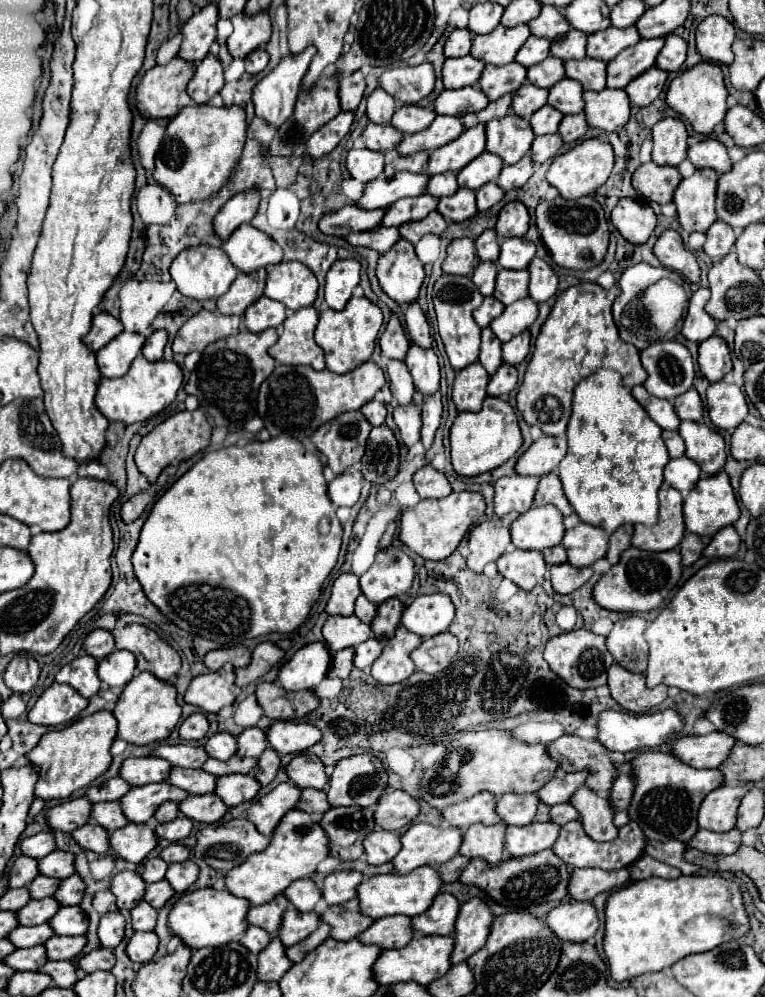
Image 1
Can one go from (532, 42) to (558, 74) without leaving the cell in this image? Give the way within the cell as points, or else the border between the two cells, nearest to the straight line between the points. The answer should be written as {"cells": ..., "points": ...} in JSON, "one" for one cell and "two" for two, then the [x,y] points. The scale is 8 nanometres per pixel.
{"cells":"two","points":[[527,69],[530,68],[530,66],[540,64],[540,62],[543,62],[546,58],[548,58],[548,56],[551,55]]}

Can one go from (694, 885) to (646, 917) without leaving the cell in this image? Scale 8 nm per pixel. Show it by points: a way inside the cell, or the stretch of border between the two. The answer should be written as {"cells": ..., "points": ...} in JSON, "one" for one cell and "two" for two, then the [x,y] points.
{"cells":"one","points":[[681,919]]}

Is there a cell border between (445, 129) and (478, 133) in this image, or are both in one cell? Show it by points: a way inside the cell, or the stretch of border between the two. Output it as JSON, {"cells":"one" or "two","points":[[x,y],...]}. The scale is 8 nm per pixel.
{"cells":"two","points":[[429,151],[434,151],[436,148],[456,140],[465,129]]}

